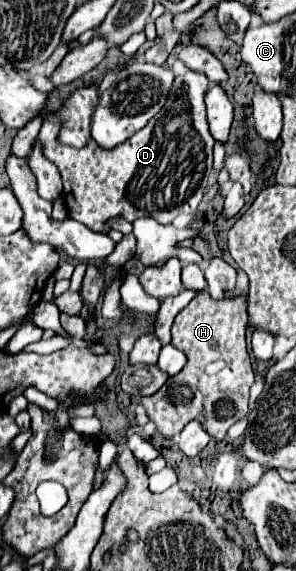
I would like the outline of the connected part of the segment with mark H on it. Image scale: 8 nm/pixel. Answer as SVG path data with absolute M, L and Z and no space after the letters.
M200 292L178 312L172 324L172 344L188 356L188 364L176 376L142 404L150 420L158 426L158 434L172 438L182 432L190 420L200 420L214 440L222 440L228 428L248 414L248 396L256 372L250 362L246 342L248 312L246 298L212 300L210 294Z

